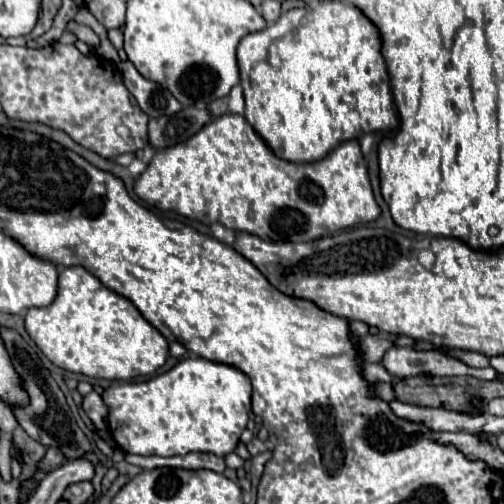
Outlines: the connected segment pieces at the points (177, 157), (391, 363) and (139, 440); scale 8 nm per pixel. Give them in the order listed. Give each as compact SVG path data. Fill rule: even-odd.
M223 114L205 124L197 134L193 134L193 138L189 138L189 142L155 152L145 172L137 176L133 190L141 200L159 204L163 210L173 208L177 214L199 220L207 226L221 222L225 228L249 232L273 242L317 240L345 228L373 222L381 214L357 140L339 144L333 152L317 162L295 164L277 158L273 150L257 136L245 116L239 114Z
M393 346L385 356L383 356L383 366L395 374L395 376L421 376L421 374L431 374L431 376L475 376L475 378L485 378L493 380L497 378L497 372L493 368L485 370L475 370L469 368L465 362L459 358L449 356L445 350L417 350L413 346Z
M183 358L169 372L141 382L123 382L101 394L107 406L107 424L113 440L129 454L177 456L187 452L213 452L225 456L235 450L251 412L251 382L235 366L205 358Z

